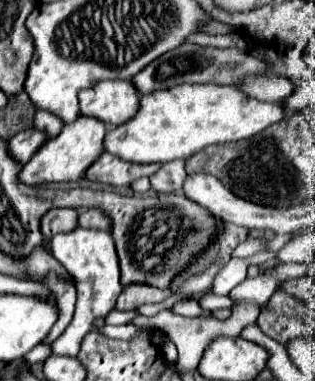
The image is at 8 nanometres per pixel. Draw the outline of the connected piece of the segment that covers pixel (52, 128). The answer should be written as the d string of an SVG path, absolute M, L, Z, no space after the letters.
M38 110L34 116L34 128L42 134L46 134L48 140L52 140L54 136L60 134L62 130L62 122L58 122L58 118L54 118L54 114L46 114L44 110Z

